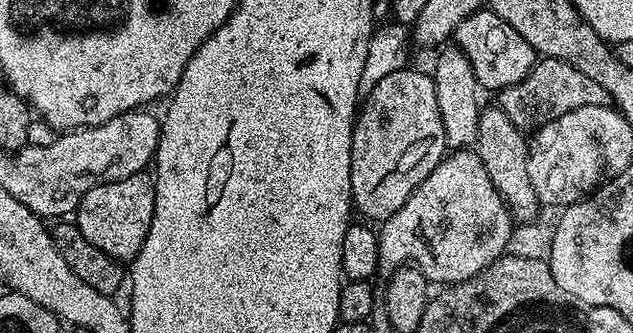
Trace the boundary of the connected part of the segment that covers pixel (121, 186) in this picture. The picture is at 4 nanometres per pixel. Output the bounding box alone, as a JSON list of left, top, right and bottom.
[75,172,155,262]

